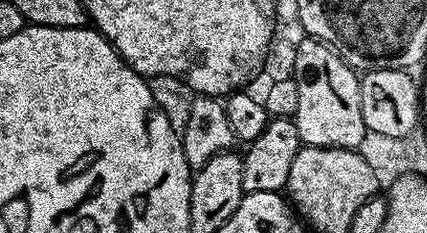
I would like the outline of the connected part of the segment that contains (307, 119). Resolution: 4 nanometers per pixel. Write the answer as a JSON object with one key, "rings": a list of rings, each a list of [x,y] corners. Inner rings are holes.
{"rings":[[[305,36],[303,40],[296,49],[296,58],[293,59],[290,70],[298,87],[294,120],[301,142],[318,147],[359,150],[365,128],[357,70],[349,67],[332,46],[317,41],[315,37]]]}

